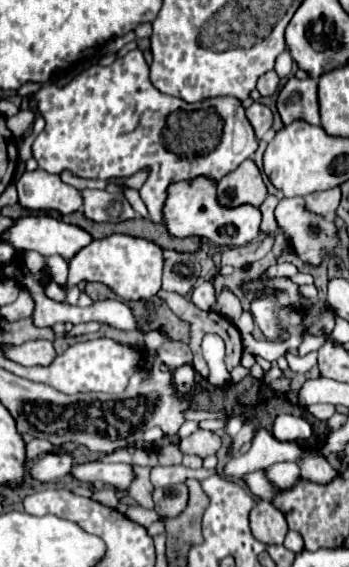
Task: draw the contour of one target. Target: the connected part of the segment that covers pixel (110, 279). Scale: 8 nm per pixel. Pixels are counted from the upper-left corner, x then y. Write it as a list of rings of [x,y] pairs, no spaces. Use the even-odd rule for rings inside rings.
[[[111,235],[105,239],[95,239],[83,249],[79,249],[69,261],[69,275],[65,289],[79,285],[81,281],[97,281],[107,285],[115,295],[123,301],[141,301],[157,295],[161,289],[161,271],[163,271],[163,257],[161,247],[147,239],[129,237],[129,235]]]

